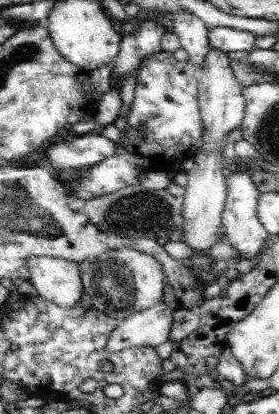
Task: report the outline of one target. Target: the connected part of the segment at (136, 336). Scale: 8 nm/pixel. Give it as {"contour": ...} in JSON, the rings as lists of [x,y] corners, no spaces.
{"contour":[[[164,301],[145,311],[135,312],[119,321],[108,339],[106,351],[122,352],[136,347],[158,347],[169,339],[174,313]]]}

